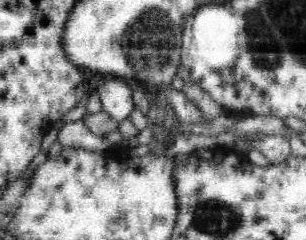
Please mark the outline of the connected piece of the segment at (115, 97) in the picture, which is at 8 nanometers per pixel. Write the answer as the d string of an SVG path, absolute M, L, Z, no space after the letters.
M118 78L107 81L98 90L103 111L119 121L129 118L135 110L132 100L134 87Z

